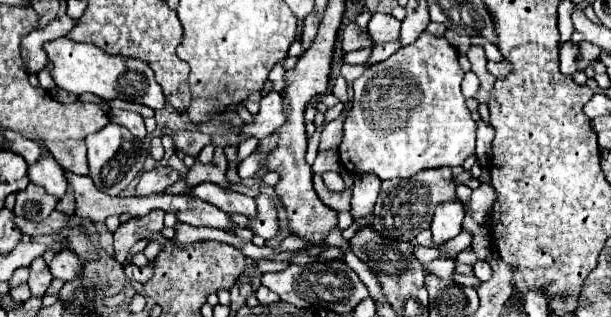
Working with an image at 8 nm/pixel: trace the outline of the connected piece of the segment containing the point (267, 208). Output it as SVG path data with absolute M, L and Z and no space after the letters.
M260 194L256 200L258 200L256 202L258 204L258 216L250 220L248 228L254 234L262 236L264 240L272 240L278 234L278 218L276 218L276 210L272 210L274 204L270 202L272 198L266 194Z

